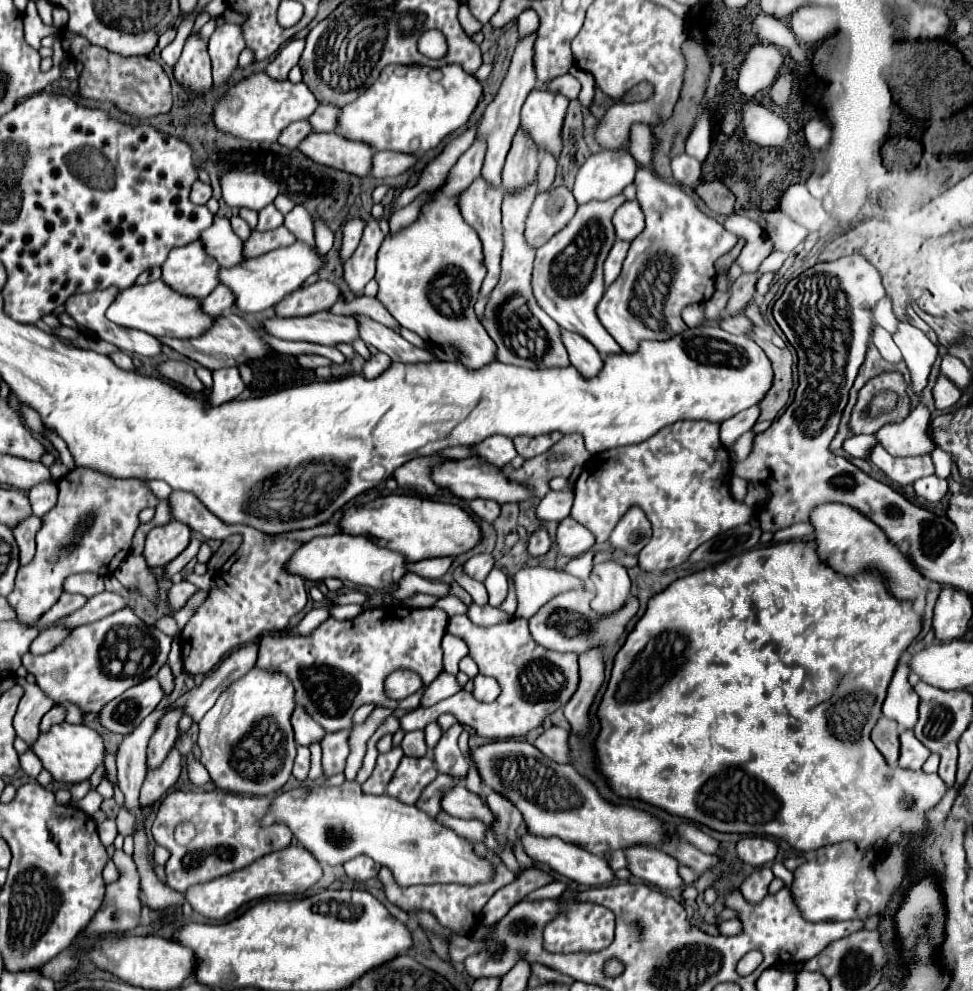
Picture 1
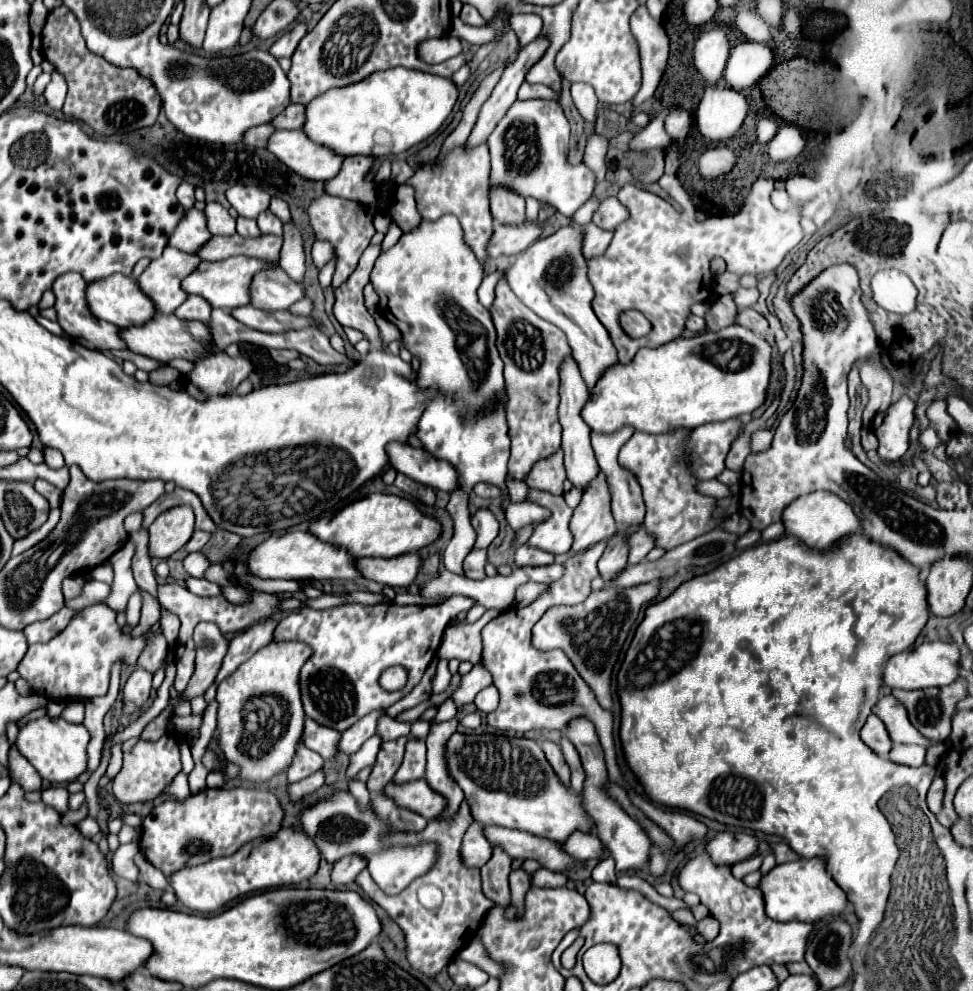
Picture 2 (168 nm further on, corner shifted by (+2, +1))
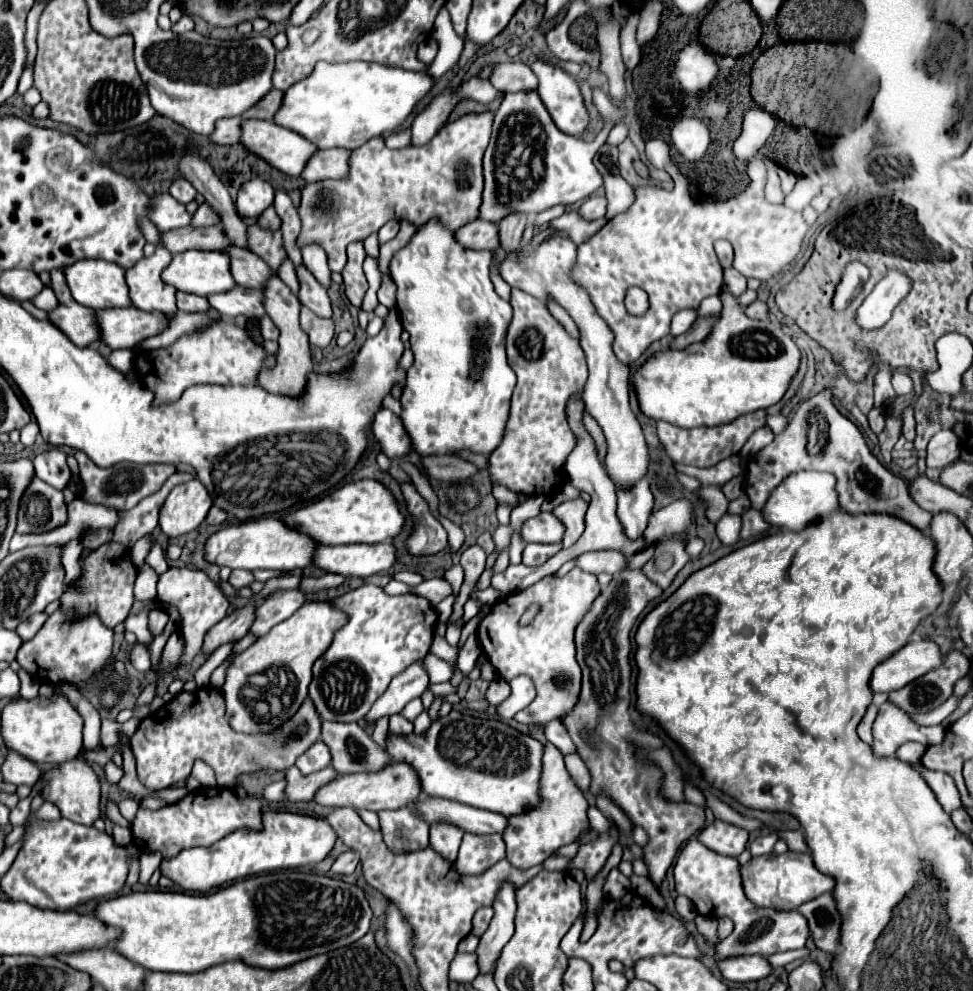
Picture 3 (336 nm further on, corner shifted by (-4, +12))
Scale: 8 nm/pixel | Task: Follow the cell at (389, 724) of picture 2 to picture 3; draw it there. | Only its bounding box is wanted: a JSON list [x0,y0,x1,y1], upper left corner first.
[400,699,422,721]

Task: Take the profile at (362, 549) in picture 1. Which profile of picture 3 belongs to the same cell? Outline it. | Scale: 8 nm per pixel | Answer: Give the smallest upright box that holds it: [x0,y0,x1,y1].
[206,517,318,571]

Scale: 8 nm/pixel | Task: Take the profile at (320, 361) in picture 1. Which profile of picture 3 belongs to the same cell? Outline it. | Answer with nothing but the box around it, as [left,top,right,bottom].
[260,317,280,341]

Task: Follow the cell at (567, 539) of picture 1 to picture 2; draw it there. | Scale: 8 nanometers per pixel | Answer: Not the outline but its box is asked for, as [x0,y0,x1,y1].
[528,488,572,554]

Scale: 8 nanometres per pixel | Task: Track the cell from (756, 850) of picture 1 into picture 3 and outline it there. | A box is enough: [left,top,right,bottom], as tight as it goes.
[698,819,748,857]

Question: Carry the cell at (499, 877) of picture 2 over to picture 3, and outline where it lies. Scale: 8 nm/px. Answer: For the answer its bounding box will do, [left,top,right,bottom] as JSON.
[476,881,516,971]

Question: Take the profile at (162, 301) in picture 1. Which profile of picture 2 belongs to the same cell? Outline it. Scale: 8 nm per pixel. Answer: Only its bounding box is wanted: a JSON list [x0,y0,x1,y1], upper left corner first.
[86,274,154,328]

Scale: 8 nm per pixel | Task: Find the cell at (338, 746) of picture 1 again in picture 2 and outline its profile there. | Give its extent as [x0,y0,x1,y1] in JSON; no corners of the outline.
[338,710,386,754]

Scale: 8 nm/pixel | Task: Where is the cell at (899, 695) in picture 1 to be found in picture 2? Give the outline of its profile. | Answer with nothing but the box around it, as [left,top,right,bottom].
[872,696,940,748]

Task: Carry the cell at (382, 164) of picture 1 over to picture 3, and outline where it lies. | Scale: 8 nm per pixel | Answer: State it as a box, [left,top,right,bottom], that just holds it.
[302,149,350,181]

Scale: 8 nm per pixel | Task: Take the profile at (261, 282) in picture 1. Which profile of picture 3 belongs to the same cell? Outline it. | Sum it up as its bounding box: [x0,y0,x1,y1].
[162,251,236,295]

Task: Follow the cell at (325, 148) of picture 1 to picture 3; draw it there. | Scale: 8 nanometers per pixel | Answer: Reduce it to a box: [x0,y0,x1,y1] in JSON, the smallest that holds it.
[242,119,318,177]

